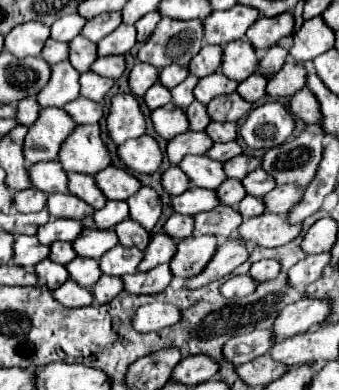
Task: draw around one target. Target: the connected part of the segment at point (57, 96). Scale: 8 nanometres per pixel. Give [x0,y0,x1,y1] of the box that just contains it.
[37,61,79,107]

